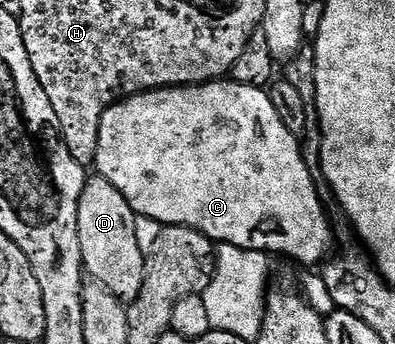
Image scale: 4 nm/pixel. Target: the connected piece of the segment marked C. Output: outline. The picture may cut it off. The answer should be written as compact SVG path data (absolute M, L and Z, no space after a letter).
M215 80L204 82L201 86L166 86L163 90L145 90L142 94L123 98L110 106L100 120L94 166L100 177L108 180L108 184L116 184L116 188L120 188L120 196L128 200L139 218L151 218L162 226L187 226L208 236L215 244L261 250L267 256L287 254L288 257L310 266L306 268L314 268L325 262L335 245L332 218L326 215L326 210L322 207L322 198L318 195L317 184L314 183L315 175L302 157L299 139L292 132L288 132L288 128L284 128L280 116L276 116L276 108L272 108L269 93L260 86L249 86L233 80Z

